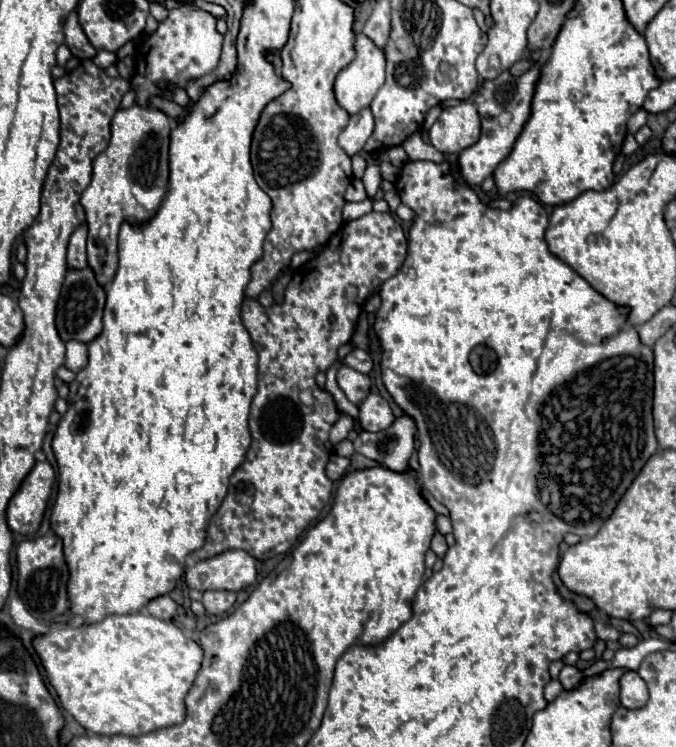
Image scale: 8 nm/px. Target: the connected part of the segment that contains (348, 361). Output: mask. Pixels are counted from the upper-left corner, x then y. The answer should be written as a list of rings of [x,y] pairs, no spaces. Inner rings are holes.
[[[354,348],[350,354],[346,354],[342,358],[342,364],[350,366],[362,374],[368,374],[372,370],[372,358],[364,350],[358,350],[358,348]]]

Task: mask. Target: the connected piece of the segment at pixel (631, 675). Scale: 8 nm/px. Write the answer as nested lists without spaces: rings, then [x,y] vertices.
[[[626,670],[620,678],[620,704],[624,708],[642,708],[648,702],[646,682],[634,670]]]

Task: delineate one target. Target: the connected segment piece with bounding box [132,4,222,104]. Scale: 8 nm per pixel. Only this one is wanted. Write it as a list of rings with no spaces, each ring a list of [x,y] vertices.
[[[182,4],[182,6],[174,8],[174,10],[170,10],[168,18],[158,24],[158,30],[148,38],[148,44],[150,44],[148,54],[144,54],[144,58],[140,62],[140,68],[132,78],[132,88],[136,90],[136,104],[148,104],[148,98],[154,96],[154,94],[170,98],[170,92],[160,92],[156,88],[158,80],[168,80],[172,86],[184,88],[186,80],[204,76],[206,72],[212,72],[214,64],[218,64],[218,56],[220,56],[220,48],[222,48],[222,34],[216,32],[216,18],[212,14],[200,10],[200,8],[192,6],[192,4]]]

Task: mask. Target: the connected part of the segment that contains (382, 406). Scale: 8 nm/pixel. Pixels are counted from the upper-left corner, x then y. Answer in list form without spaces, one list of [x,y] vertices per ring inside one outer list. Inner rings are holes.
[[[368,394],[366,400],[358,406],[356,424],[362,430],[380,432],[380,430],[386,430],[392,422],[394,422],[394,416],[388,402],[378,394]]]

